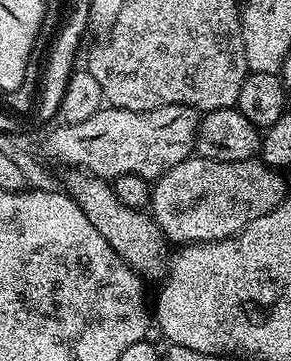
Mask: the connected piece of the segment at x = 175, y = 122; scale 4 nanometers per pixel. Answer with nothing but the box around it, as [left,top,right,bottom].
[40,104,199,181]

